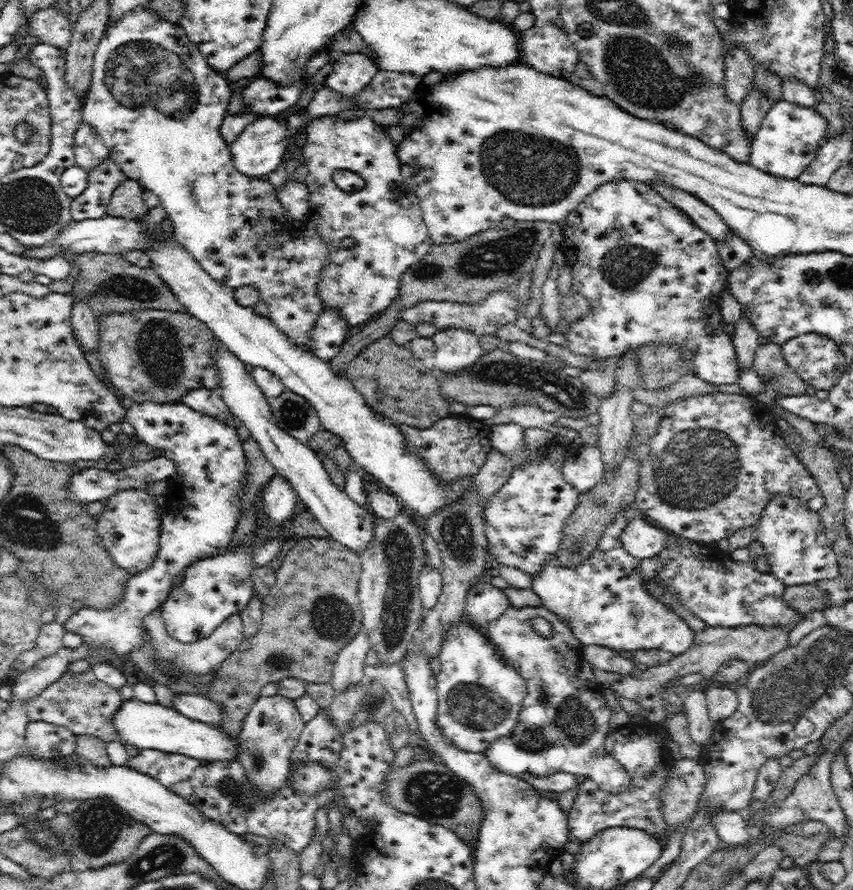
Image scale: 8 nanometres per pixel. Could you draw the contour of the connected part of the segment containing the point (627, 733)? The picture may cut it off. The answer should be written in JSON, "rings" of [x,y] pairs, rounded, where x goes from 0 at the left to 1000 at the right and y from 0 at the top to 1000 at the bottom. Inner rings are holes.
{"rings":[[[741,810],[716,820],[709,831],[709,842],[739,871],[739,881],[732,890],[710,890],[692,874],[679,881],[676,897],[665,916],[668,942],[673,945],[692,944],[700,935],[717,929],[749,930],[771,940],[782,937],[783,927],[775,916],[775,888],[782,880],[789,861],[783,837],[783,825],[777,815],[767,811]]]}

